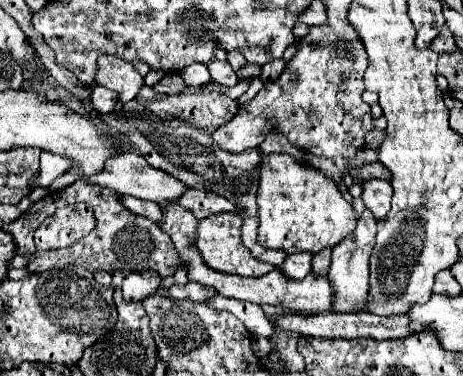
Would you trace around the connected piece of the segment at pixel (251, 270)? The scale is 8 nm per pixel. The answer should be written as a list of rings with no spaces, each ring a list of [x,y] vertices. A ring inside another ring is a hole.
[[[218,213],[202,219],[198,223],[198,237],[196,237],[196,249],[202,257],[202,261],[220,273],[232,273],[232,275],[244,275],[244,277],[262,277],[270,273],[274,267],[268,263],[260,263],[258,259],[252,259],[248,255],[248,249],[240,241],[240,227],[242,219],[234,213]]]

